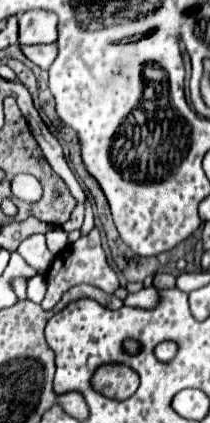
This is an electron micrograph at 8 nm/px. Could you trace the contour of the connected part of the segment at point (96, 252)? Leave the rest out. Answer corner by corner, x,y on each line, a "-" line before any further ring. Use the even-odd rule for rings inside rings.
94,228
88,236
76,240
74,244
70,244
66,250
62,250
52,268
48,270
48,276
46,276
46,282
48,282
48,292
46,292
46,298
42,300
42,308
44,310
52,310
56,306
56,302
64,296
64,292
68,292
72,286
76,284
92,284
92,286
98,286
100,290
112,294
116,288
118,288
118,276
116,272
108,266
108,260
106,260
106,254
102,250
102,244
100,244
100,232

